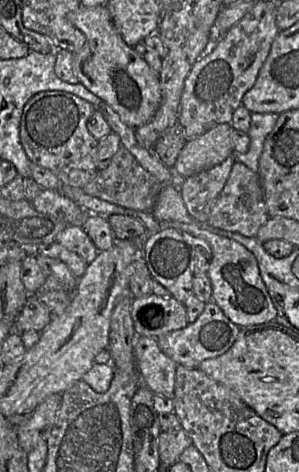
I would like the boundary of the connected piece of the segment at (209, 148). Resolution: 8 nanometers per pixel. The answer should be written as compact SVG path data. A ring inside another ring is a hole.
M222 123L187 140L173 165L174 170L188 177L223 162L234 153L232 131L230 123Z

